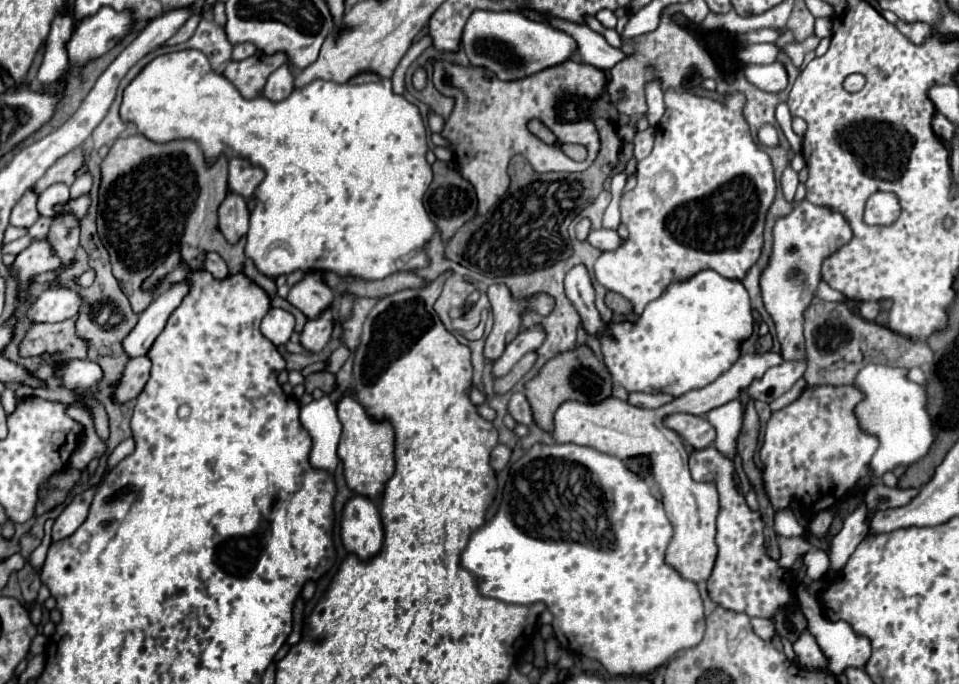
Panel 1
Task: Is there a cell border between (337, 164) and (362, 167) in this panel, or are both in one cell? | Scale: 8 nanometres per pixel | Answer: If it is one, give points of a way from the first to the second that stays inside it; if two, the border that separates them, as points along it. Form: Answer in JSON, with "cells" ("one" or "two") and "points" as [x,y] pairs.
{"cells":"one","points":[[344,160]]}

